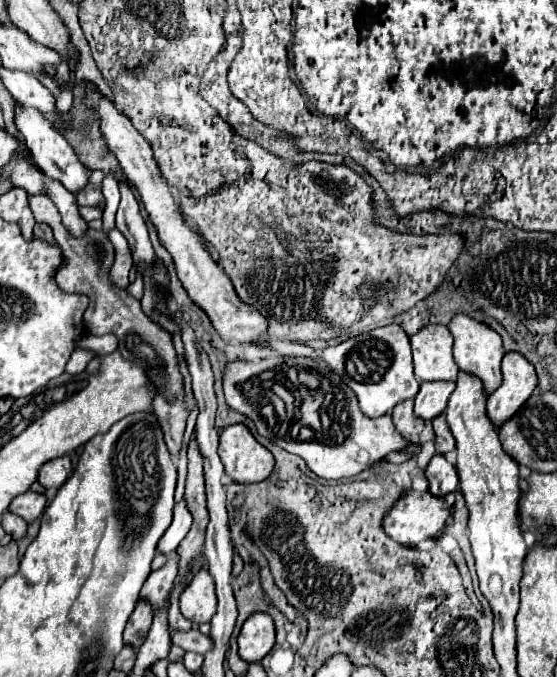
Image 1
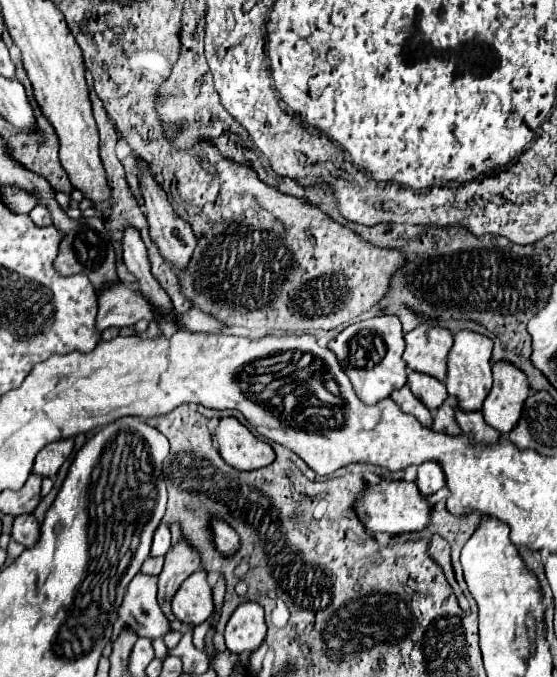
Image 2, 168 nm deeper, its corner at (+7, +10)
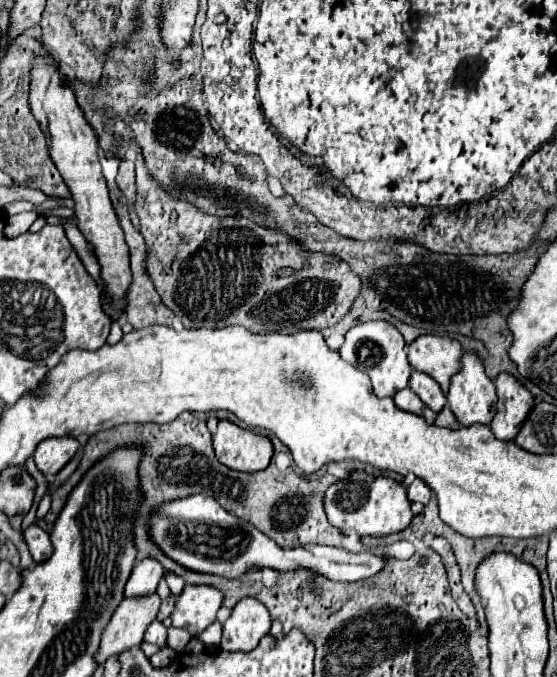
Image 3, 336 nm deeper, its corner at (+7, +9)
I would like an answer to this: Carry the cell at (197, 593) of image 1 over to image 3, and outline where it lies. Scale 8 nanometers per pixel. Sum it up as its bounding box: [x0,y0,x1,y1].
[171,586,223,636]

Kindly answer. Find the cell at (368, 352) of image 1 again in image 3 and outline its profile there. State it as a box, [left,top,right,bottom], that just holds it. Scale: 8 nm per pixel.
[339,320,411,398]

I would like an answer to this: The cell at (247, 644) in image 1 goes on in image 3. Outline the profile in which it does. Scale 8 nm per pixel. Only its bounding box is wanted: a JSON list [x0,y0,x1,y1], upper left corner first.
[221,598,269,652]

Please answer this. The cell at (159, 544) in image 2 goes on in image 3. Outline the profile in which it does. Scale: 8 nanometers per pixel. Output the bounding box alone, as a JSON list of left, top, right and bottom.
[125,560,163,598]

